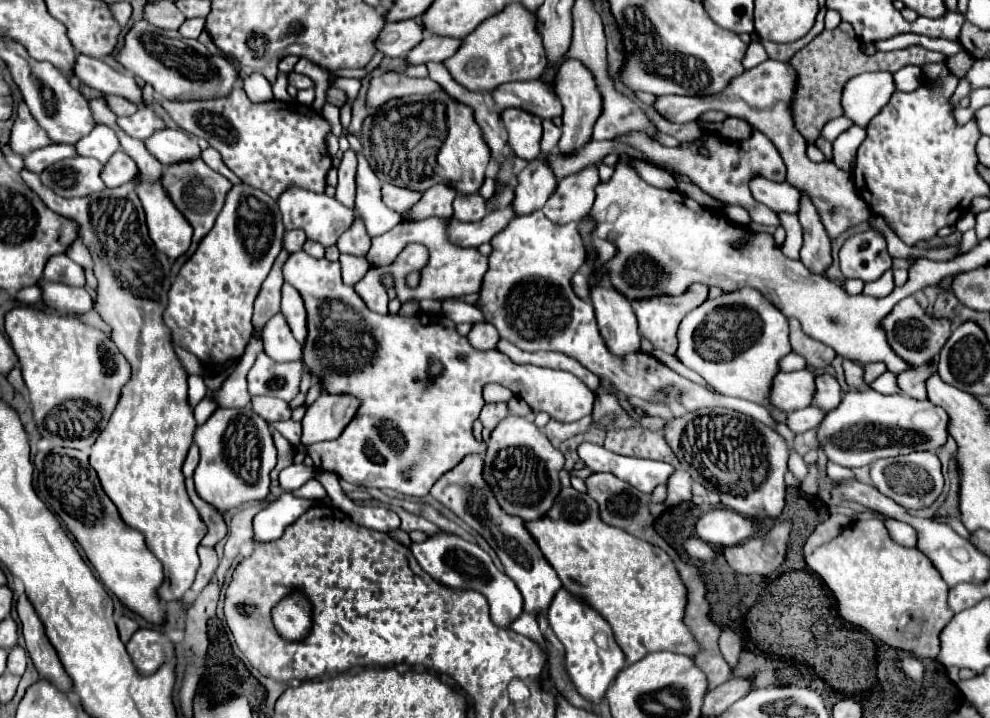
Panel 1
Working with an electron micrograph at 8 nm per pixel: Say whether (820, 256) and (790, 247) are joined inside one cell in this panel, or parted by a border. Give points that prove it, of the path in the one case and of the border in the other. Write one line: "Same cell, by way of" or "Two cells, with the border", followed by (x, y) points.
Two cells, with the border (797, 216), (800, 220), (800, 223), (802, 224), (803, 229), (803, 245), (800, 249), (799, 260)

